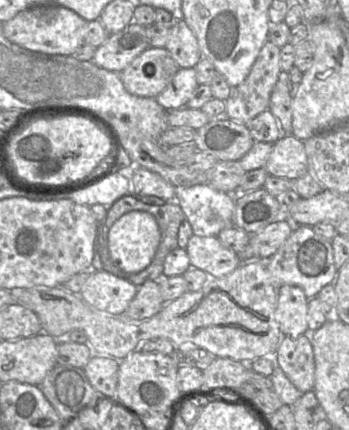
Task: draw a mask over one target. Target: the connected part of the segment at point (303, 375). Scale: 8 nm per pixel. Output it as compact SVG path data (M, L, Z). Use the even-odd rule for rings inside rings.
M311 332L298 337L282 336L276 350L278 366L302 393L313 390L315 361Z

